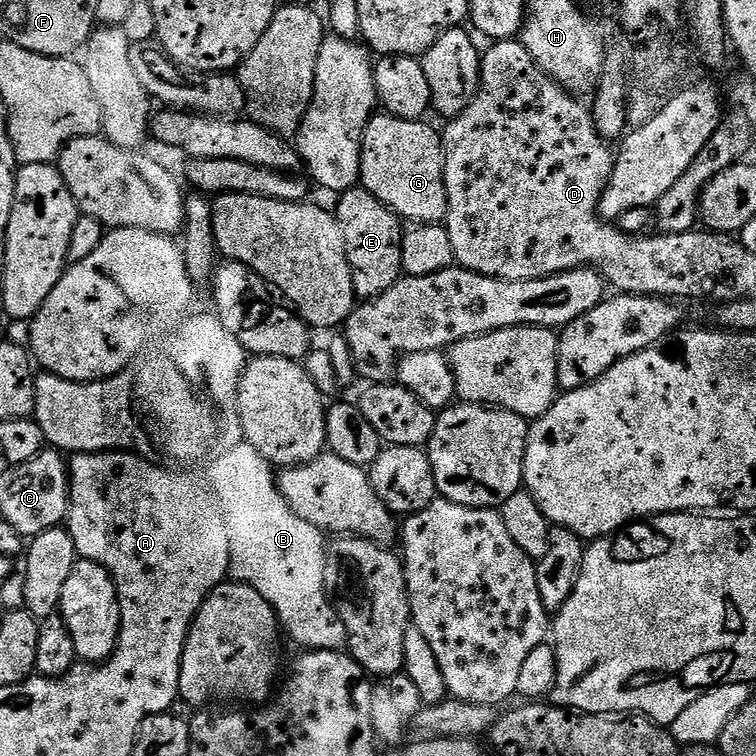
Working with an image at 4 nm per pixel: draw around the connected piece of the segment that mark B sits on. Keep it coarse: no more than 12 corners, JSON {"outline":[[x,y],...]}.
{"outline":[[242,442],[212,461],[228,570],[301,649],[343,649],[325,533]]}

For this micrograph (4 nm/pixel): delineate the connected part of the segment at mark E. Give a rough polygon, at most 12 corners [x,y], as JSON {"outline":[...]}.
{"outline":[[362,186],[334,213],[357,297],[402,276],[405,225]]}

